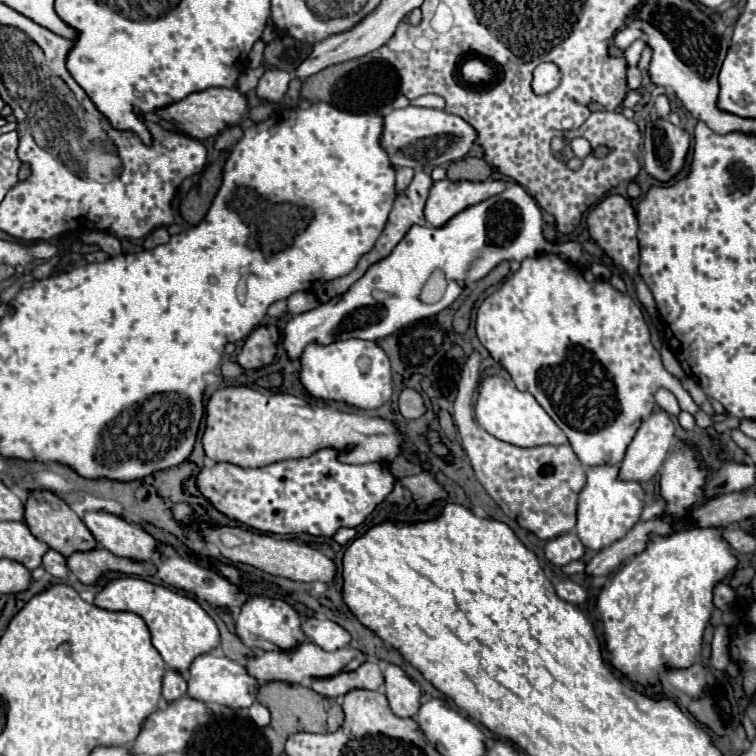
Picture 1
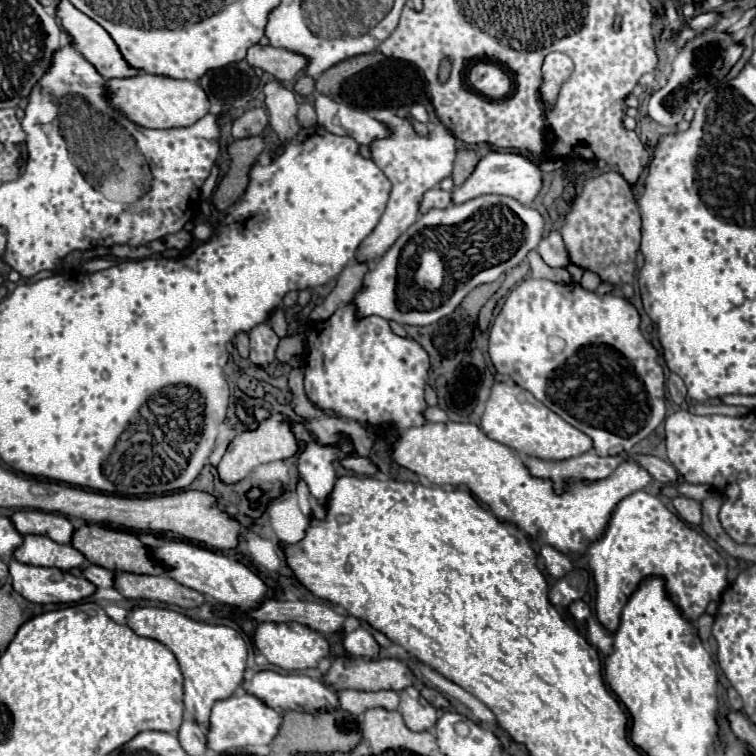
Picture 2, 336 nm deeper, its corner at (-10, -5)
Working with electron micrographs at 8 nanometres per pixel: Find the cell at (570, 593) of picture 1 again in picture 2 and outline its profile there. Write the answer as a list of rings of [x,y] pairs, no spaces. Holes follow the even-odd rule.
[[[574,601],[570,607],[568,607],[570,615],[576,619],[576,621],[586,621],[586,617],[590,615],[590,607],[584,603],[584,601]]]

